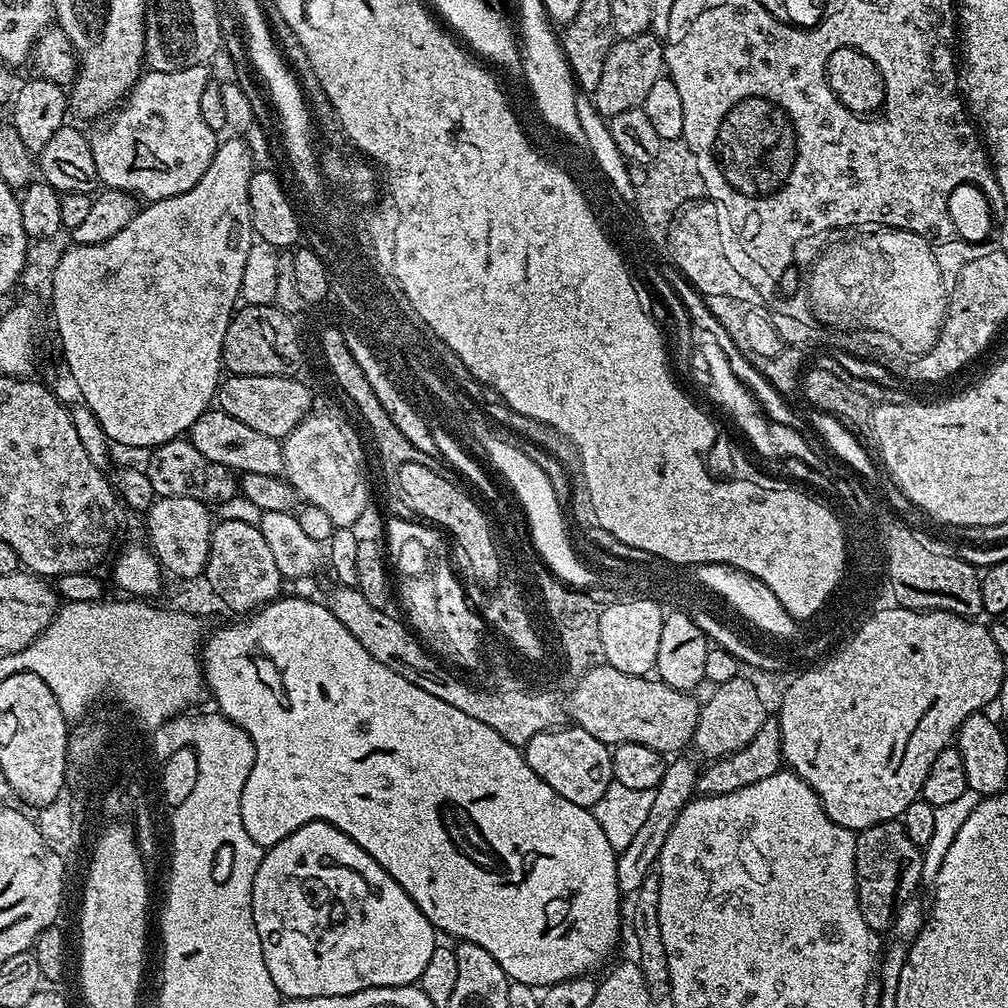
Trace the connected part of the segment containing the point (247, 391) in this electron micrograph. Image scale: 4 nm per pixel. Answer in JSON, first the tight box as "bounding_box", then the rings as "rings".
{"bounding_box":[218,375,313,441],"rings":[[[225,375],[218,389],[220,411],[246,422],[261,434],[283,441],[313,411],[312,392],[296,376],[234,376]]]}

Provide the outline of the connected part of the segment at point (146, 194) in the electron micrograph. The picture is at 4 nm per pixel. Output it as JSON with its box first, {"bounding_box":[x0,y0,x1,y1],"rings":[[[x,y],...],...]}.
{"bounding_box":[91,67,218,202],"rings":[[[201,67],[182,73],[145,71],[139,83],[128,93],[122,110],[107,121],[109,124],[96,137],[91,137],[100,184],[105,189],[133,193],[144,202],[174,198],[193,188],[202,174],[206,174],[218,147],[217,133],[206,126],[206,118],[202,118],[202,96],[209,83],[210,74]]]}

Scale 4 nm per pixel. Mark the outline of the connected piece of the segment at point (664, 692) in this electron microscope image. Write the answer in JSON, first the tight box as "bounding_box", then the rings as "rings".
{"bounding_box":[566,662,701,754],"rings":[[[606,662],[590,669],[584,676],[579,677],[575,684],[576,689],[573,690],[572,697],[569,695],[566,700],[571,719],[576,719],[573,720],[575,727],[594,734],[594,738],[598,738],[603,744],[615,746],[626,742],[638,742],[661,754],[680,754],[683,753],[680,751],[684,747],[692,744],[701,709],[692,694],[679,692],[676,688],[661,684],[648,676],[631,676],[622,670],[611,668]]]}

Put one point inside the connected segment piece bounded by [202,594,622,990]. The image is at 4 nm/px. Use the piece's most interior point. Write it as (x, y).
(490, 854)

